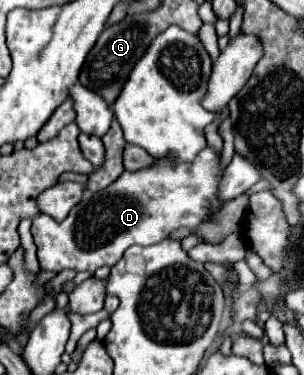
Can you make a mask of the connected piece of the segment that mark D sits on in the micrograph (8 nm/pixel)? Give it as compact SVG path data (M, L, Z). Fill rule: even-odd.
M205 147L195 161L191 163L177 163L173 155L155 161L155 165L139 169L139 171L125 171L115 183L111 183L101 193L85 195L63 221L53 221L49 215L39 215L33 219L33 239L37 245L37 257L43 271L59 273L63 269L75 271L95 271L103 265L115 265L127 247L131 245L155 245L169 237L175 229L187 227L195 235L199 225L211 217L211 213L219 211L219 183L221 183L223 167L221 167L221 153L211 147Z

